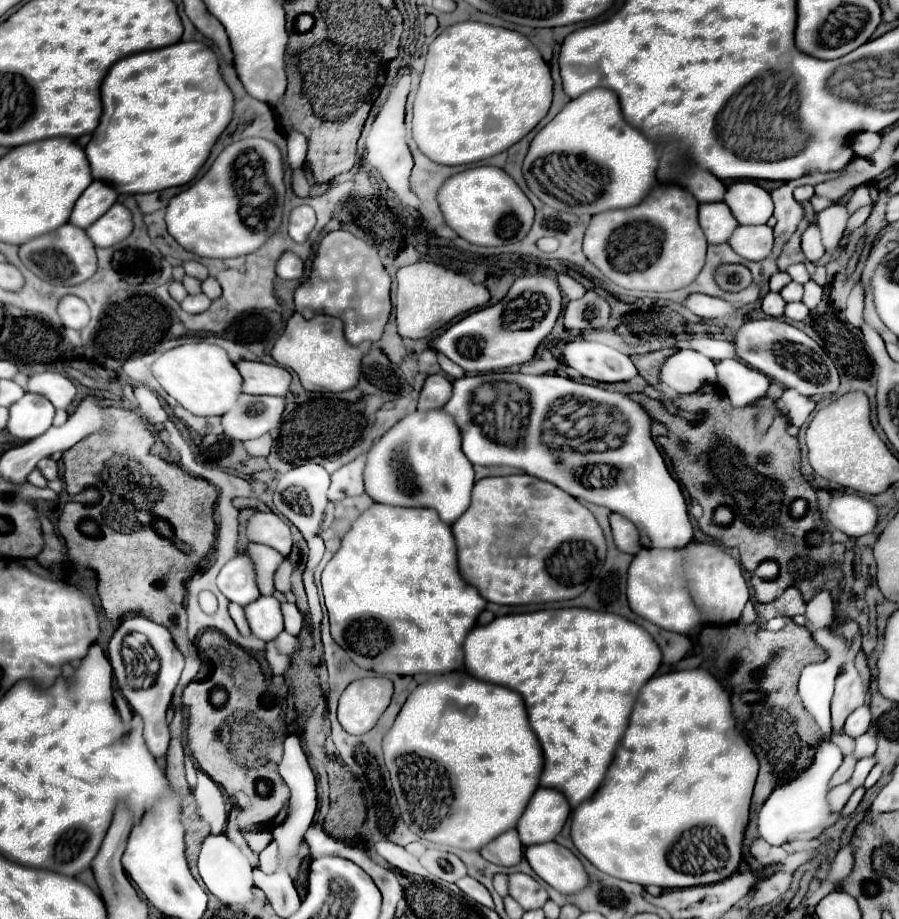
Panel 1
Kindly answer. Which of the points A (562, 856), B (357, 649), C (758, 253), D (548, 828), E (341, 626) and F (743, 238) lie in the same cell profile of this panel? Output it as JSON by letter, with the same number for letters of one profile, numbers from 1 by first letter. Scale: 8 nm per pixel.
{"A":1,"B":2,"C":3,"D":4,"E":2,"F":3}

